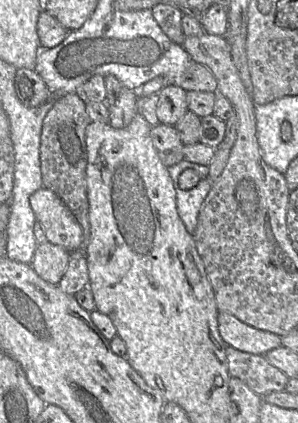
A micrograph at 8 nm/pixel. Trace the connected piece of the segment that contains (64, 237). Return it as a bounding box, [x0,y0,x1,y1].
[29,187,83,252]

